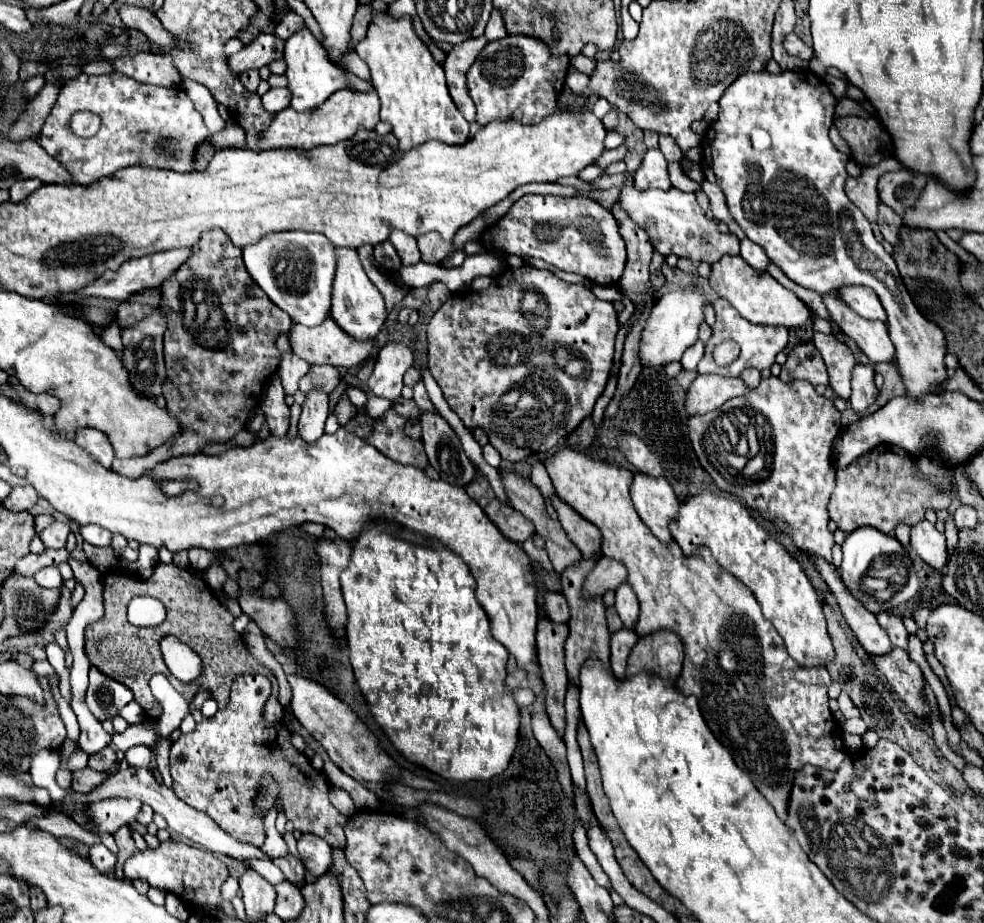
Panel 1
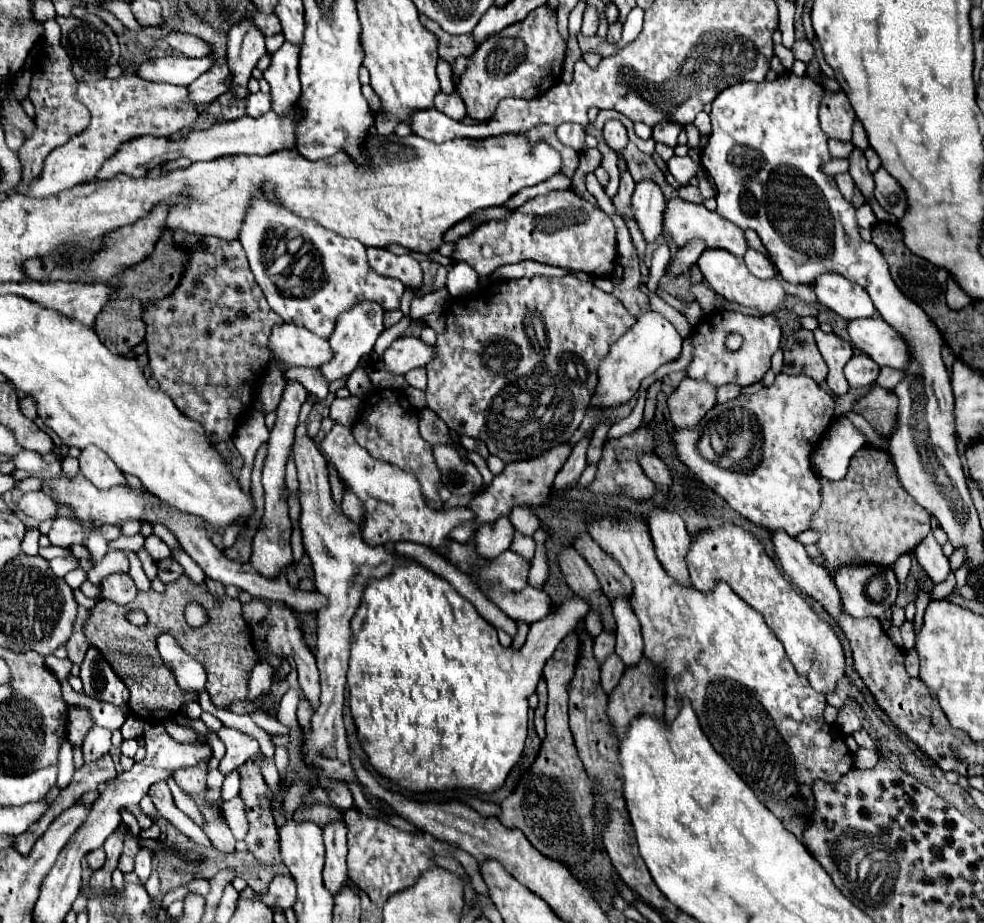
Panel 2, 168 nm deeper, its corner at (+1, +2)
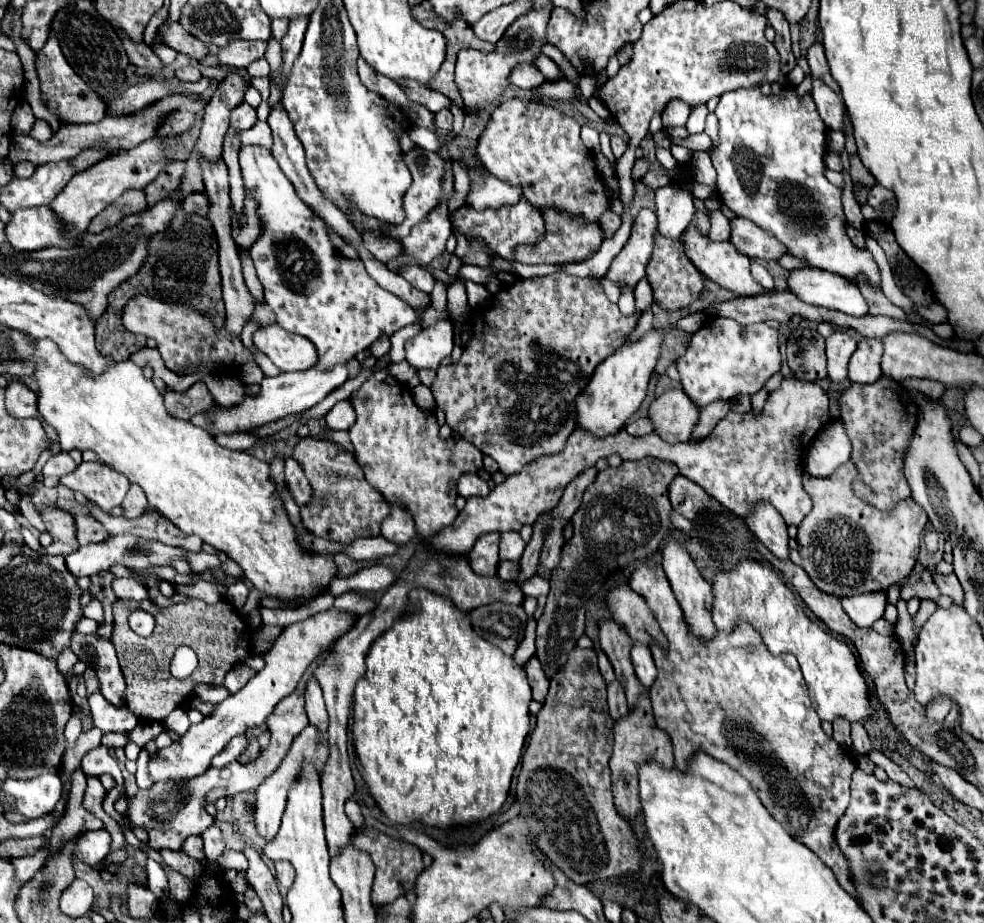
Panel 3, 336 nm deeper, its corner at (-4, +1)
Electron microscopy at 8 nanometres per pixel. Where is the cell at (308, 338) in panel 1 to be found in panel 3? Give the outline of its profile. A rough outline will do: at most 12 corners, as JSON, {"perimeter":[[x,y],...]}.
{"perimeter":[[279,324],[259,328],[253,344],[281,372],[319,360],[309,338]]}

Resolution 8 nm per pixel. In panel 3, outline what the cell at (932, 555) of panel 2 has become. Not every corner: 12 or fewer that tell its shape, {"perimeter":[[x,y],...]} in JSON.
{"perimeter":[[939,574],[933,580],[941,594],[963,604],[963,590],[955,574]]}

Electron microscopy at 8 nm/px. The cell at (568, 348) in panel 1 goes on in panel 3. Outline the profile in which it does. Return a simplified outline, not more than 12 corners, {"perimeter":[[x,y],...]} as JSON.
{"perimeter":[[519,278],[431,386],[505,476],[563,450],[639,316]]}

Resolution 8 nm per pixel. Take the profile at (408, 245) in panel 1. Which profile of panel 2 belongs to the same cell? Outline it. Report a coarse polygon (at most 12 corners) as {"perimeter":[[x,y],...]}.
{"perimeter":[[368,247],[376,273],[400,279],[412,289],[422,285],[422,269],[412,255],[392,255]]}

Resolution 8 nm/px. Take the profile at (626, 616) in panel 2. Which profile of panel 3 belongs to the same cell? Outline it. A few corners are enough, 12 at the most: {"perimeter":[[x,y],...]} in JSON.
{"perimeter":[[635,640],[631,662],[645,688],[657,674],[649,646]]}

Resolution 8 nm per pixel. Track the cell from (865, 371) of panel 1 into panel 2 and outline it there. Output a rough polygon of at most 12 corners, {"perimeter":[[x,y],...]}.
{"perimeter":[[854,355],[844,375],[850,387],[868,387],[880,367],[866,355]]}

